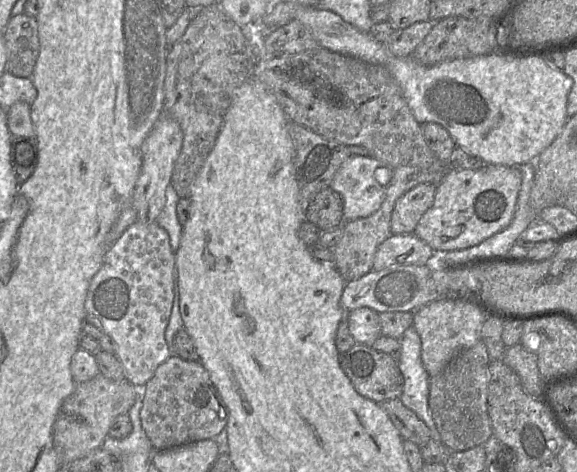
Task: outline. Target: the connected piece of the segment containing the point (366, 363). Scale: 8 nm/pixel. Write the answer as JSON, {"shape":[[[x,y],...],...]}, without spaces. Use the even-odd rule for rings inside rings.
{"shape":[[[355,343],[346,353],[340,354],[340,364],[361,396],[377,403],[401,397],[403,376],[398,362],[388,354],[377,351],[371,346]]]}

